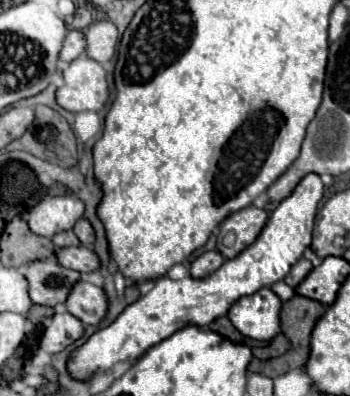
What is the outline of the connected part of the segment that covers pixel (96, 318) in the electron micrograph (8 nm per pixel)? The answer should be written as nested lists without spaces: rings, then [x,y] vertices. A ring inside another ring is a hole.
[[[78,281],[66,299],[66,309],[86,325],[98,325],[108,309],[108,299],[102,287],[86,281]]]

